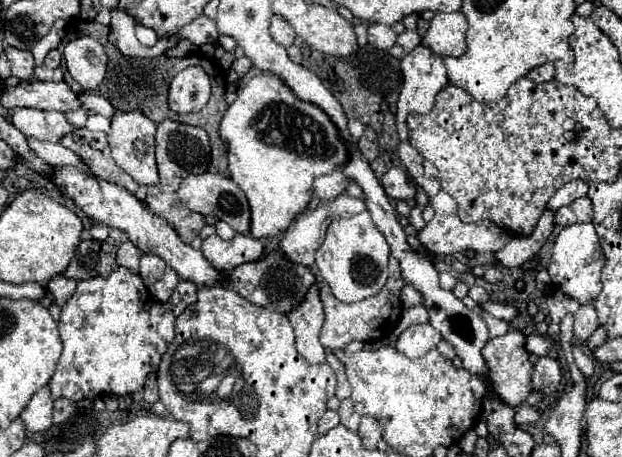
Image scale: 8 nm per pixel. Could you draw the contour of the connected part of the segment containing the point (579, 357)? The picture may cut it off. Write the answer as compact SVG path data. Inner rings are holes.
M573 344L573 356L575 356L575 364L579 366L579 370L589 378L593 376L593 370L595 370L595 364L593 364L593 358L589 354L585 354L577 344Z

